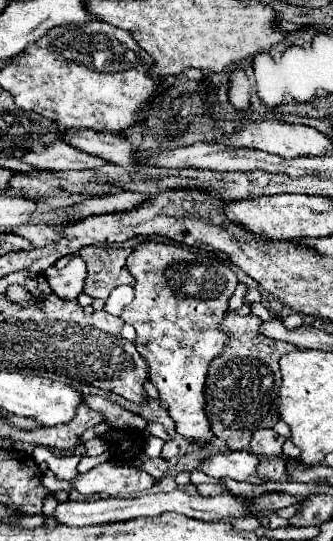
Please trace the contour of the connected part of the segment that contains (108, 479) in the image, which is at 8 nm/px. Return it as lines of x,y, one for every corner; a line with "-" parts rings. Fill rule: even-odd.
110,462
98,464
86,474
78,474
70,484
80,494
112,494
112,496
134,496
148,490
156,480
142,472
130,470
128,466
114,466

